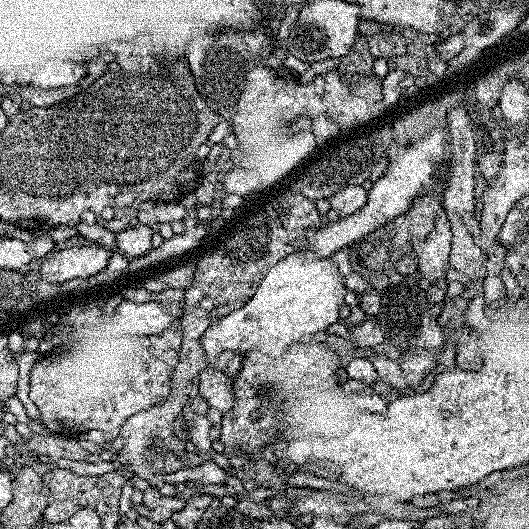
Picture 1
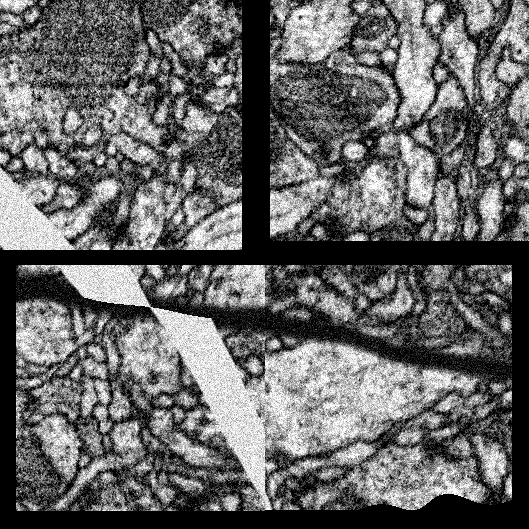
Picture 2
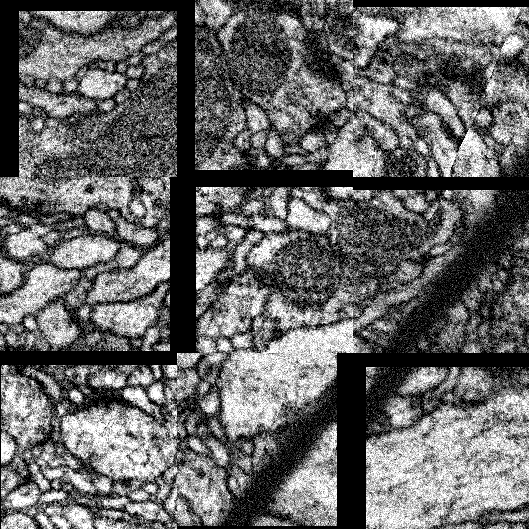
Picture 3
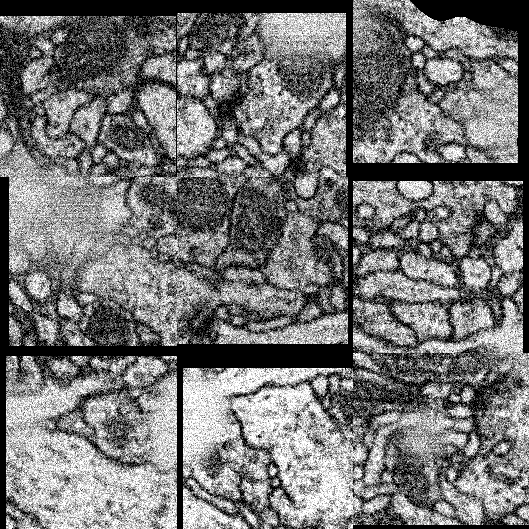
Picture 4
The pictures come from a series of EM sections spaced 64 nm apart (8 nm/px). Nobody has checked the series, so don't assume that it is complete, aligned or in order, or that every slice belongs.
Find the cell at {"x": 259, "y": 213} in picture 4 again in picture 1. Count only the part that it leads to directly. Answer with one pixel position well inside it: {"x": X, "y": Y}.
{"x": 239, "y": 238}

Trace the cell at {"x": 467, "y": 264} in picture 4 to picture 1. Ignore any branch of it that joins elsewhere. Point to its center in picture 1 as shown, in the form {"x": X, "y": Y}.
{"x": 11, "y": 254}

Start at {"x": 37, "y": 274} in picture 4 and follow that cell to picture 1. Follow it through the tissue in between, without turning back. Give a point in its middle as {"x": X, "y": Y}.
{"x": 493, "y": 289}

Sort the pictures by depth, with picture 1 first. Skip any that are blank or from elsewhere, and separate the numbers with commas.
1, 3, 2, 4

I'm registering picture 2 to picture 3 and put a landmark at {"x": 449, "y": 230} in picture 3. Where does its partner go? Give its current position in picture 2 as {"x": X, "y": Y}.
{"x": 388, "y": 109}

